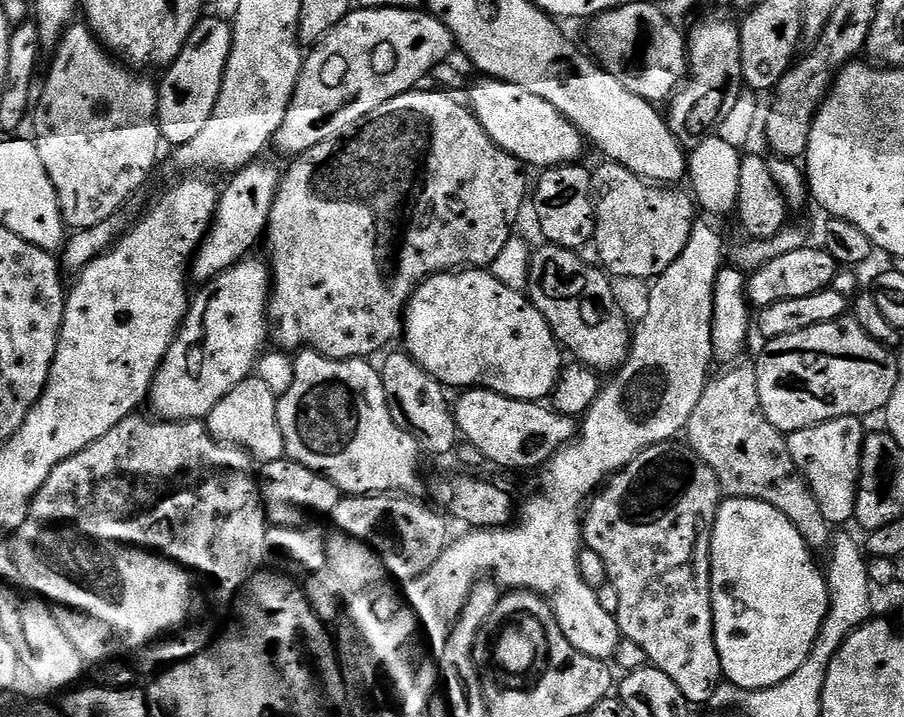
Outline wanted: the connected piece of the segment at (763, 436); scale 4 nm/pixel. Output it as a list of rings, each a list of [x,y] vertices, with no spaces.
[[[733,363],[725,367],[728,369],[721,376],[713,375],[709,379],[702,398],[698,398],[698,406],[694,406],[694,414],[690,414],[686,443],[710,470],[714,470],[725,497],[761,500],[774,506],[774,510],[794,522],[809,548],[827,549],[833,529],[826,518],[822,518],[818,498],[814,498],[808,481],[796,468],[785,433],[778,431],[760,408],[755,363],[744,363]]]

